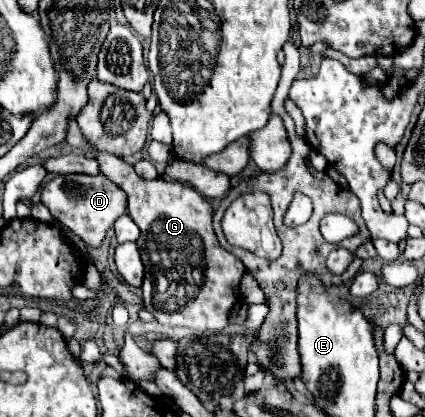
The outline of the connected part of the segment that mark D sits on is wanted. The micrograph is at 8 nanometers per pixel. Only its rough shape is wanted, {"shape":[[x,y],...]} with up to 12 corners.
{"shape":[[58,174],[40,202],[86,246],[126,212],[104,174]]}

